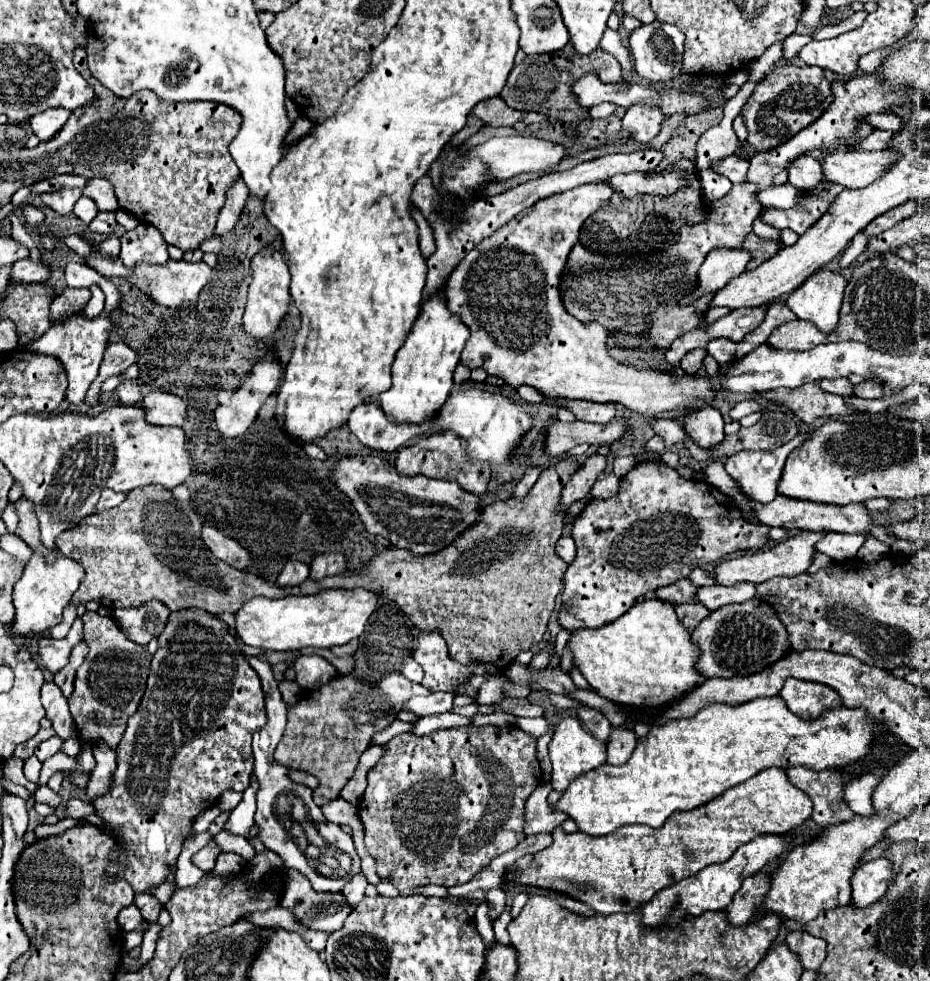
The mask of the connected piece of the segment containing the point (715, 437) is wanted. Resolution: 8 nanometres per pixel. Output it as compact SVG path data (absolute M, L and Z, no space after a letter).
M712 406L692 408L684 416L684 430L702 448L712 446L712 442L724 440L724 420L722 420L722 414L716 408L712 408Z

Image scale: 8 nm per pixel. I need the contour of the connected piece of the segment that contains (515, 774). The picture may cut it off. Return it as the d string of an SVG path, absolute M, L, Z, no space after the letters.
M464 726L454 730L440 730L432 732L428 736L414 736L414 734L398 734L388 744L382 746L384 754L376 762L376 766L368 772L368 788L358 802L358 816L364 824L366 832L366 848L376 858L378 864L378 876L388 878L398 890L414 888L414 886L426 886L426 884L438 884L438 886L456 886L468 882L474 874L478 874L482 868L490 864L490 860L498 854L504 854L512 850L518 842L522 842L524 836L524 804L526 798L534 792L534 788L542 780L542 770L536 760L536 740L522 732L516 726Z

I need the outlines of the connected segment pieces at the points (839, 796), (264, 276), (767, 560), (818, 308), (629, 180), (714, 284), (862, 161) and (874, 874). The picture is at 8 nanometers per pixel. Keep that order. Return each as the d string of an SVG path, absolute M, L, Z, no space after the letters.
M792 766L786 770L792 784L800 786L814 802L812 820L818 826L852 820L852 810L844 802L846 778L836 770L816 772L806 766Z
M260 250L250 258L252 284L248 290L248 304L244 312L244 330L256 338L270 338L290 304L290 272L284 256L278 250Z
M798 532L796 536L790 536L790 538L774 544L772 548L724 560L712 570L714 580L716 580L718 586L736 586L740 582L760 584L760 582L766 582L766 580L770 580L774 576L798 576L810 566L812 556L814 556L814 544L822 536L824 536L824 532Z
M822 268L800 288L790 292L786 304L800 320L808 320L828 334L838 324L846 284L848 282L842 274Z
M650 172L650 174L618 174L610 180L610 186L624 198L634 198L638 194L658 194L670 196L680 188L686 188L686 172Z
M716 248L712 250L704 264L700 266L700 284L696 288L696 296L704 292L716 292L724 288L732 278L740 276L746 270L746 264L752 260L752 254L744 248L730 250L730 248Z
M838 148L820 160L822 180L844 188L864 188L880 178L898 156L894 152L846 152Z
M886 858L870 860L858 866L852 876L852 904L864 908L880 900L888 890L892 876L894 872Z

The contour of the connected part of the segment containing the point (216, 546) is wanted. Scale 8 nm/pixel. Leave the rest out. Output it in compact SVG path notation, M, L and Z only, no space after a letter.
M212 526L202 528L202 540L206 542L210 552L218 560L230 564L236 570L246 570L250 566L250 562L252 562L252 558L250 558L246 548L242 548L236 540L224 536L220 530L216 530Z

